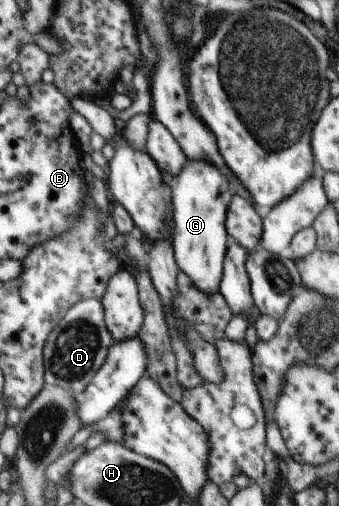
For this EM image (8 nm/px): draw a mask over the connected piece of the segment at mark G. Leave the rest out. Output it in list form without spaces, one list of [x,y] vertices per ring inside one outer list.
[[[186,160],[170,189],[173,205],[172,251],[177,268],[183,271],[205,296],[219,291],[224,249],[227,249],[224,215],[230,201],[227,179],[212,165]]]

